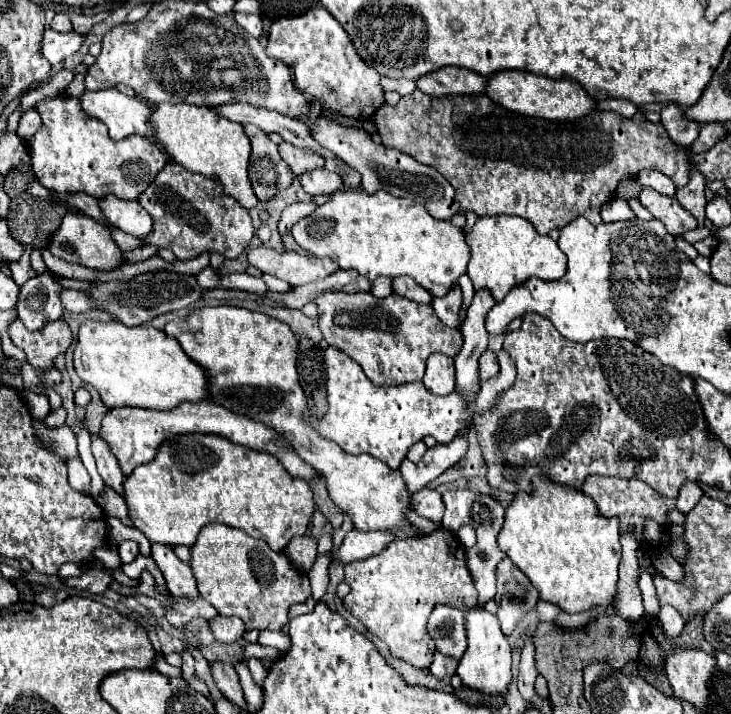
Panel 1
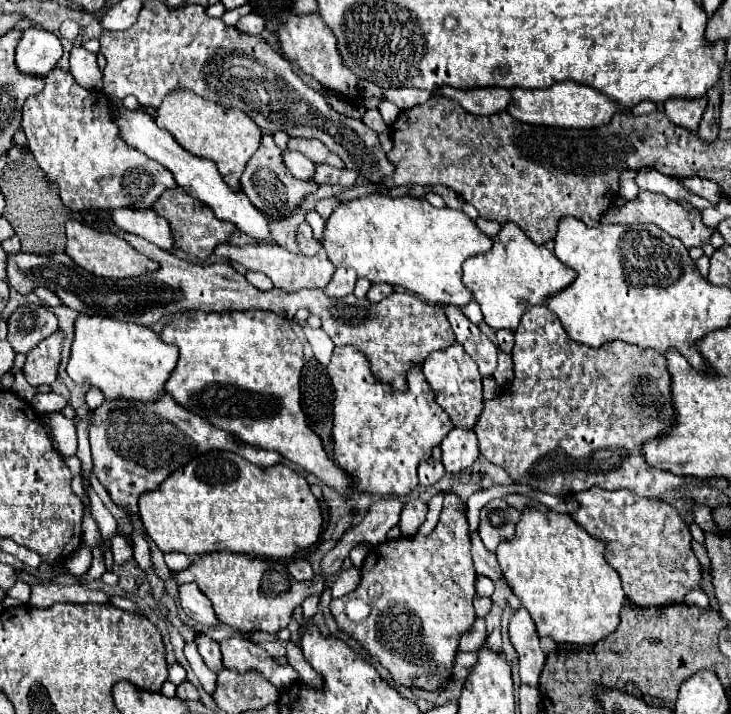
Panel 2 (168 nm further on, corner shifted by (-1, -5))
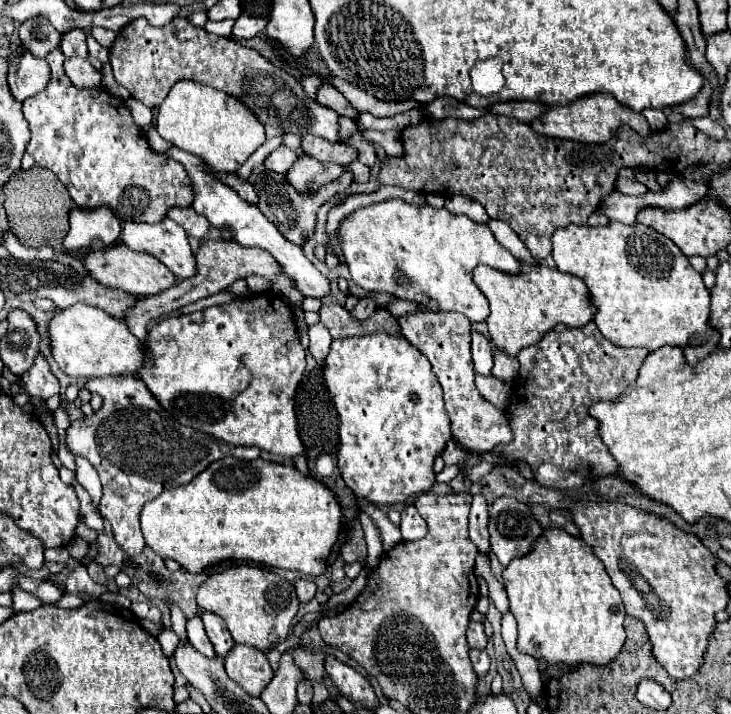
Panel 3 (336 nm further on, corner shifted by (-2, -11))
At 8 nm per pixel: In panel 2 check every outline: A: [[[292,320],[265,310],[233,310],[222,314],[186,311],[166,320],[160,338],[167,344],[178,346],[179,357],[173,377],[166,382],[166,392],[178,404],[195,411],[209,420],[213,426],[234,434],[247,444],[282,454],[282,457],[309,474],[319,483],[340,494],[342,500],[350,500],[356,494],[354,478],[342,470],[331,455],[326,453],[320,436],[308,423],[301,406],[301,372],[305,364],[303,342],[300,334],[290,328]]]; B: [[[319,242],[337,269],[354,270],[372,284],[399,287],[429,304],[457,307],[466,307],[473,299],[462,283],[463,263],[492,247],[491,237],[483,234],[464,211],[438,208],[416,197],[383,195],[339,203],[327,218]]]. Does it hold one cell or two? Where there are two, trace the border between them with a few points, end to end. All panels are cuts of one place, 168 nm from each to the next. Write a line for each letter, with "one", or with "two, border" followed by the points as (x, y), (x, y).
A: one
B: one

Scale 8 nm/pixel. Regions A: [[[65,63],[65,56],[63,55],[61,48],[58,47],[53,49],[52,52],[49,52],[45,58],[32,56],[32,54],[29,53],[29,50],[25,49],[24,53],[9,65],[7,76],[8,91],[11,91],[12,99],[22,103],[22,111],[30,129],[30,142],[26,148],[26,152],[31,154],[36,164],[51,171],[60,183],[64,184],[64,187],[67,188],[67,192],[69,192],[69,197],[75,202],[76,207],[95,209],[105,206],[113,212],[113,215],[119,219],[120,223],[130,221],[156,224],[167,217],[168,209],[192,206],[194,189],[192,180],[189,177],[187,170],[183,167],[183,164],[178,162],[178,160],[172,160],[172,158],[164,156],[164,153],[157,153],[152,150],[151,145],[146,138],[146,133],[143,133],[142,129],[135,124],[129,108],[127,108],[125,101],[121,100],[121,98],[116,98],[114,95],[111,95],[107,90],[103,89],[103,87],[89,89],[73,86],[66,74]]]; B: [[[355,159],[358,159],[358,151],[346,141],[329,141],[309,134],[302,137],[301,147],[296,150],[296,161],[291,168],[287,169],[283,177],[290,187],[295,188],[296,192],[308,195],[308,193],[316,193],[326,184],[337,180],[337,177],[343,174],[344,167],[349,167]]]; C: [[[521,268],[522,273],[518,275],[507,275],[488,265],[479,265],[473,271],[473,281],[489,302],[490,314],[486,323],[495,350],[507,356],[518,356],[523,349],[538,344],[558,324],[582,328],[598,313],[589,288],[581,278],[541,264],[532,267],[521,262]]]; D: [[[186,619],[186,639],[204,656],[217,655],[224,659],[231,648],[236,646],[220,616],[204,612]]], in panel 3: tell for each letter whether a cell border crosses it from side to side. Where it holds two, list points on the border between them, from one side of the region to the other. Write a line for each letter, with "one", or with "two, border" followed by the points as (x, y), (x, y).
A: two, border (45, 58), (44, 60), (49, 69), (46, 85), (41, 91), (21, 102)
B: two, border (301, 146), (305, 152), (316, 159), (344, 166)
C: one
D: two, border (201, 614), (200, 618), (205, 633), (216, 654)

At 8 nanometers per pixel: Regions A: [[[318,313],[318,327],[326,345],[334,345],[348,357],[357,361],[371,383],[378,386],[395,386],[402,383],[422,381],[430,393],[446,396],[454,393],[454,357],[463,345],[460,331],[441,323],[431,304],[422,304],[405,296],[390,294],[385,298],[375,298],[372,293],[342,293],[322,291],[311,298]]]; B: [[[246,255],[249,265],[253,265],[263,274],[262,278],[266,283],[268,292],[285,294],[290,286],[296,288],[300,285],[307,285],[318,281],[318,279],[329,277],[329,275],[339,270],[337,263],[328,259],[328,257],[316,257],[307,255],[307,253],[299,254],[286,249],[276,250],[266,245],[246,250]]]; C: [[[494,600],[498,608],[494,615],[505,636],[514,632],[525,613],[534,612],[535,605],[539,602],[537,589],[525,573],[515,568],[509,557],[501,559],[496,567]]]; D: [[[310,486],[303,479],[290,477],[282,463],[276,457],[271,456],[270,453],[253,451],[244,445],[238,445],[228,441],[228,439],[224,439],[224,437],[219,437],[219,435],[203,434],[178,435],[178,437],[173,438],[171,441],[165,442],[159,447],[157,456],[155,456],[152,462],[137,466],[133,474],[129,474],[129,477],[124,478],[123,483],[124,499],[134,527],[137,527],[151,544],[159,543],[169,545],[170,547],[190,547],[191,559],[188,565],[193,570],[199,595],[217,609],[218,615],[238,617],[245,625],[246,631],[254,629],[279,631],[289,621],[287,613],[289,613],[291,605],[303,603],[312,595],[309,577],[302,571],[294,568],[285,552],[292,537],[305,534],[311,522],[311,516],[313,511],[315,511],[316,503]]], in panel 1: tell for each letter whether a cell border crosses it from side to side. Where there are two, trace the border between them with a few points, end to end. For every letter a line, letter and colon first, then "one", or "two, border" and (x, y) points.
A: two, border (453, 358), (442, 352), (434, 351), (425, 361), (422, 380)
B: two, border (263, 274), (273, 274), (281, 278), (289, 286)
C: one
D: two, border (191, 547), (209, 522), (220, 522), (262, 538), (274, 550), (284, 551)

